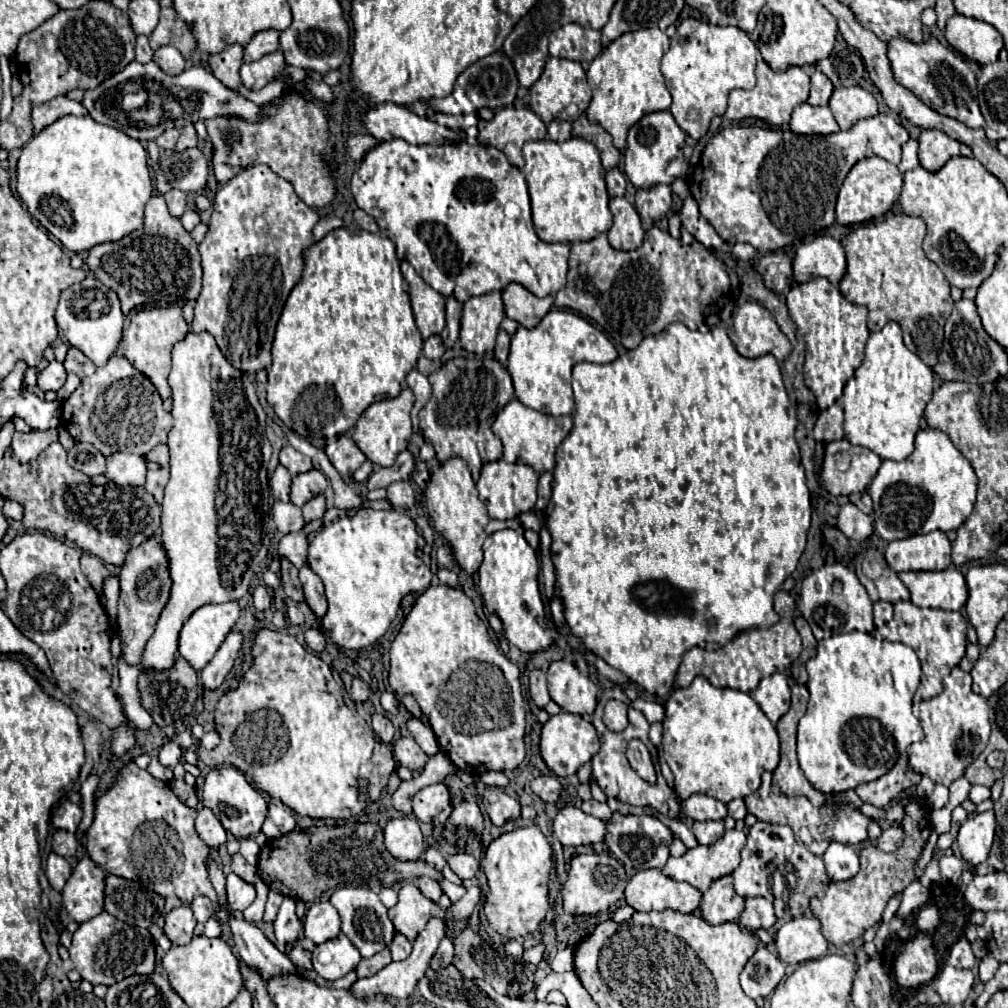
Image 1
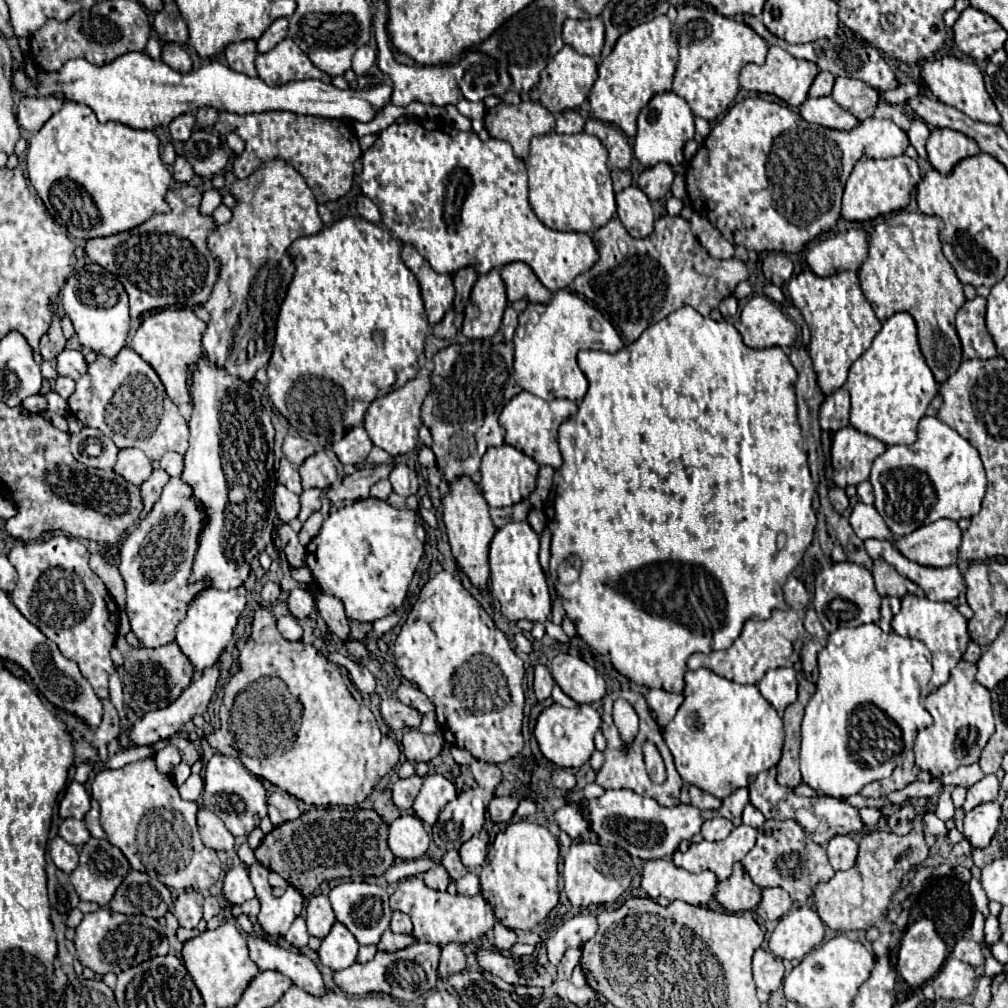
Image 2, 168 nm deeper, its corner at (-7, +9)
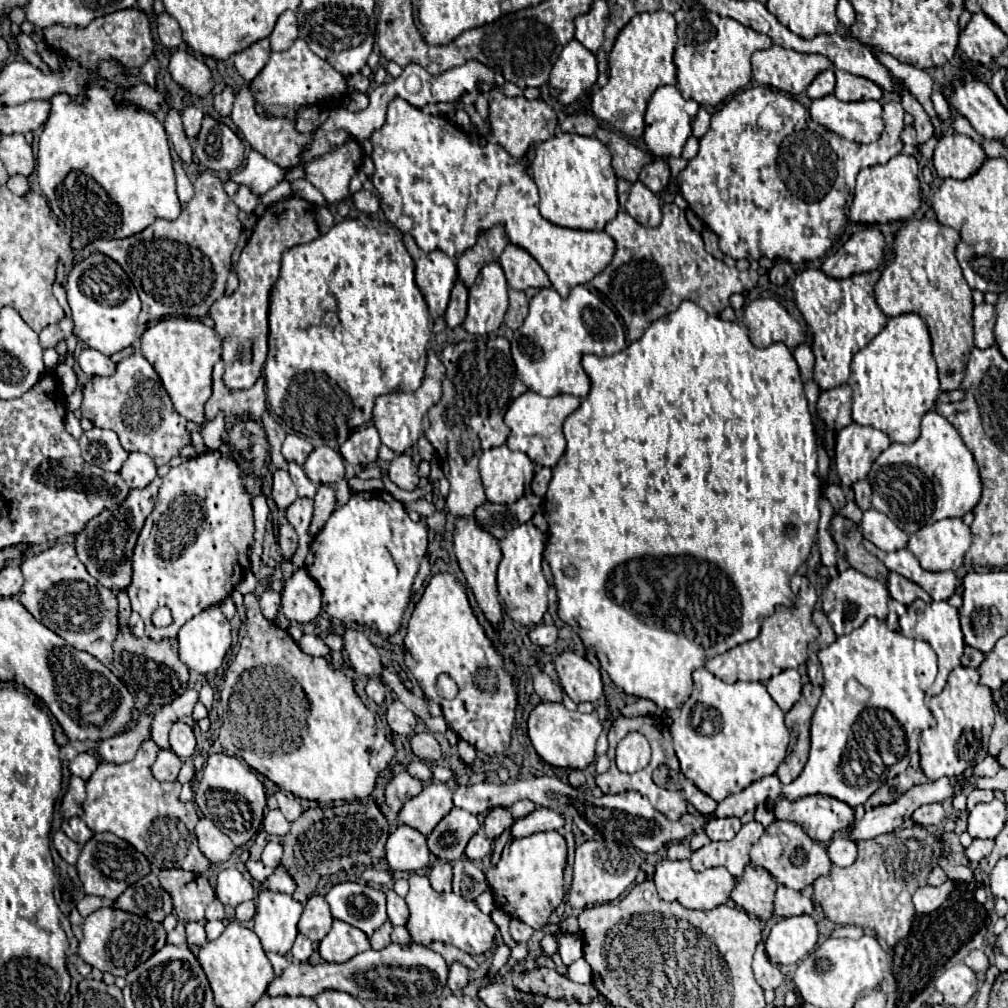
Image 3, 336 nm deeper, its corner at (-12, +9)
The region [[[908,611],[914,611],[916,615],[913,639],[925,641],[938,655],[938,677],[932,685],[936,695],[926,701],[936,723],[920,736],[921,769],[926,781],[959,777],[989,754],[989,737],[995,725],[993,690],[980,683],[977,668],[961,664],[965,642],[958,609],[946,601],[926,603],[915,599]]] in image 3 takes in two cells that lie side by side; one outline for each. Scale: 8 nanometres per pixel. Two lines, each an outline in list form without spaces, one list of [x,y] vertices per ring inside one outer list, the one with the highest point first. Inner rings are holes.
[[[915,599],[908,607],[908,611],[914,611],[914,615],[916,615],[913,639],[925,641],[938,655],[938,677],[932,685],[932,691],[938,695],[944,690],[952,670],[961,665],[961,657],[964,654],[965,642],[960,626],[959,610],[946,601],[926,603],[922,599]]]
[[[956,667],[948,677],[942,693],[927,699],[936,720],[935,726],[923,731],[919,742],[921,769],[926,781],[942,777],[959,777],[989,754],[989,737],[995,725],[993,690],[980,683],[977,668]]]

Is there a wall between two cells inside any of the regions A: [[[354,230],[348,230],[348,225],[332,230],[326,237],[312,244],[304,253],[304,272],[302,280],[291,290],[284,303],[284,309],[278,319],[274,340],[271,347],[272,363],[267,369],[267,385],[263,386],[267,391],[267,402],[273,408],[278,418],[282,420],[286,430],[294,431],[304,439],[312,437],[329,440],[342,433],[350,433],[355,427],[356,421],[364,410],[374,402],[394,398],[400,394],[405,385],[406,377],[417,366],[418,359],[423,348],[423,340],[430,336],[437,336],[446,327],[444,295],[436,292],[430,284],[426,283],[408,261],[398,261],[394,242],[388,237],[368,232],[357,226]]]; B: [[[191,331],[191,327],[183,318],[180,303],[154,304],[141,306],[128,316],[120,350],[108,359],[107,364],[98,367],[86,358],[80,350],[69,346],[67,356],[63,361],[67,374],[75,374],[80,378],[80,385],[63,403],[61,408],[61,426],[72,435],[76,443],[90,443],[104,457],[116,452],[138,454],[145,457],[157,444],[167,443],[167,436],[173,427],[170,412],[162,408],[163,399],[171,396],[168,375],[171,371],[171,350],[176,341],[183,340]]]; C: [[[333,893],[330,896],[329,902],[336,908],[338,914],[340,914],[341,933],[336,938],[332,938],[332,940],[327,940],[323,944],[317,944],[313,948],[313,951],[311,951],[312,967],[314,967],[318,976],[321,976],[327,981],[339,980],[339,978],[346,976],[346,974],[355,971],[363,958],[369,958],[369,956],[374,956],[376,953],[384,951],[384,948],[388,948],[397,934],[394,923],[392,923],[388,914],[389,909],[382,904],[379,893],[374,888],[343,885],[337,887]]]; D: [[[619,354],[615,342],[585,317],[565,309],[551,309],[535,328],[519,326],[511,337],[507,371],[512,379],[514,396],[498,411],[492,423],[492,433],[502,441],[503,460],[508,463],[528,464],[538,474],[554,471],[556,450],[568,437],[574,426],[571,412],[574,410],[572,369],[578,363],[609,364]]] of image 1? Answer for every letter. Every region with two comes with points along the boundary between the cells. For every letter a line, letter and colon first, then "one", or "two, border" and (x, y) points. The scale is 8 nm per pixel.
A: two, border (401, 261), (401, 275), (408, 285), (408, 297), (414, 323), (423, 339)
B: two, border (119, 351), (151, 381), (163, 398)
C: two, border (341, 933), (351, 941), (363, 957)
D: two, border (513, 396), (525, 405), (544, 413), (570, 415)

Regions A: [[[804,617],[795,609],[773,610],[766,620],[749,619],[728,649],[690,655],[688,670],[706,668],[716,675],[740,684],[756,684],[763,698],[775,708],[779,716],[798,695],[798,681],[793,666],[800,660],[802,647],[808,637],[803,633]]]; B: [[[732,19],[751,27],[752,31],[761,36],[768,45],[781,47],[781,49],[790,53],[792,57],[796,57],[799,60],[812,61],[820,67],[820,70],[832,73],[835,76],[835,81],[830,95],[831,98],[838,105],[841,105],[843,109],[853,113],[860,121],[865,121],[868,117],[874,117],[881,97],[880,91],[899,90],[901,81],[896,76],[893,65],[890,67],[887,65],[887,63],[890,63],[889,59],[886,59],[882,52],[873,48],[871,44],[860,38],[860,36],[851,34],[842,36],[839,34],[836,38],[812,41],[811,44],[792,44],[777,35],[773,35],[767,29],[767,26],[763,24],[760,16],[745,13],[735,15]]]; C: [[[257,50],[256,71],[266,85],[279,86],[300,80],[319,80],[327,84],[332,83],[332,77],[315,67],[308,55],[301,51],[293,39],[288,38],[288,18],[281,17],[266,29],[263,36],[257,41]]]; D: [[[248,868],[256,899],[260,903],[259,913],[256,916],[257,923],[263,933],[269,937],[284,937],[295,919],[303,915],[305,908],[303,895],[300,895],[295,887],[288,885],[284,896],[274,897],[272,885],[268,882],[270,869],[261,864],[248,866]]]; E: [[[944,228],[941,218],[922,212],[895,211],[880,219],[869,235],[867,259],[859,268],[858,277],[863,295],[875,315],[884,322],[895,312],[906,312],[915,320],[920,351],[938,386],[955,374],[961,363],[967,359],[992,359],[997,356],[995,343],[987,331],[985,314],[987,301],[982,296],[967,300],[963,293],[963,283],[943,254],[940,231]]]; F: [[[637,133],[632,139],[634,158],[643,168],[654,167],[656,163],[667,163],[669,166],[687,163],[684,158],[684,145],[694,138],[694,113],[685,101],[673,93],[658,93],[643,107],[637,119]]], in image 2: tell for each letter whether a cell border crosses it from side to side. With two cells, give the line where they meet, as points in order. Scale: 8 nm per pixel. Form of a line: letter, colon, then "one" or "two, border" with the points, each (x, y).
A: two, border (792, 668), (789, 666), (771, 668), (757, 685)
B: two, border (835, 78), (837, 76), (858, 78), (878, 92)
C: two, border (287, 38), (285, 37), (266, 52), (258, 54)
D: one
E: two, border (966, 301), (955, 315), (955, 329), (964, 359)
F: one

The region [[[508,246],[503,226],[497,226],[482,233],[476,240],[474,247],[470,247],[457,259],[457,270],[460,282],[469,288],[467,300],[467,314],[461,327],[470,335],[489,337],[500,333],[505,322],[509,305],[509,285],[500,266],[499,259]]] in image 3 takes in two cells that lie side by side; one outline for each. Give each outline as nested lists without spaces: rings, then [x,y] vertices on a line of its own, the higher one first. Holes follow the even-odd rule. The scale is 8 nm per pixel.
[[[503,226],[494,227],[482,233],[474,247],[470,247],[457,259],[460,282],[464,283],[466,288],[472,287],[482,267],[487,263],[499,261],[506,246],[508,246],[508,240]]]
[[[499,261],[487,263],[480,270],[472,287],[469,288],[467,300],[467,314],[461,327],[470,335],[479,337],[489,337],[500,333],[505,322],[506,312],[509,305],[509,285],[503,273]]]

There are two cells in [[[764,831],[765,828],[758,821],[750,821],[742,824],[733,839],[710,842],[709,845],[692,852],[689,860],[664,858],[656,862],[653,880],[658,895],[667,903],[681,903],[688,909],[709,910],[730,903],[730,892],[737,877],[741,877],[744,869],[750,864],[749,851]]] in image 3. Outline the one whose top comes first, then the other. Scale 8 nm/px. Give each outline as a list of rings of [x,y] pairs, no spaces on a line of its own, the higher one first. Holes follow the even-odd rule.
[[[755,820],[742,824],[733,839],[710,842],[692,852],[689,857],[692,869],[700,872],[712,867],[724,867],[733,877],[741,877],[750,864],[749,851],[764,831],[763,825]]]
[[[662,859],[655,863],[654,884],[658,895],[667,903],[681,903],[688,909],[709,910],[718,905],[730,903],[730,892],[737,878],[724,867],[712,867],[704,871],[694,871],[690,860]]]

